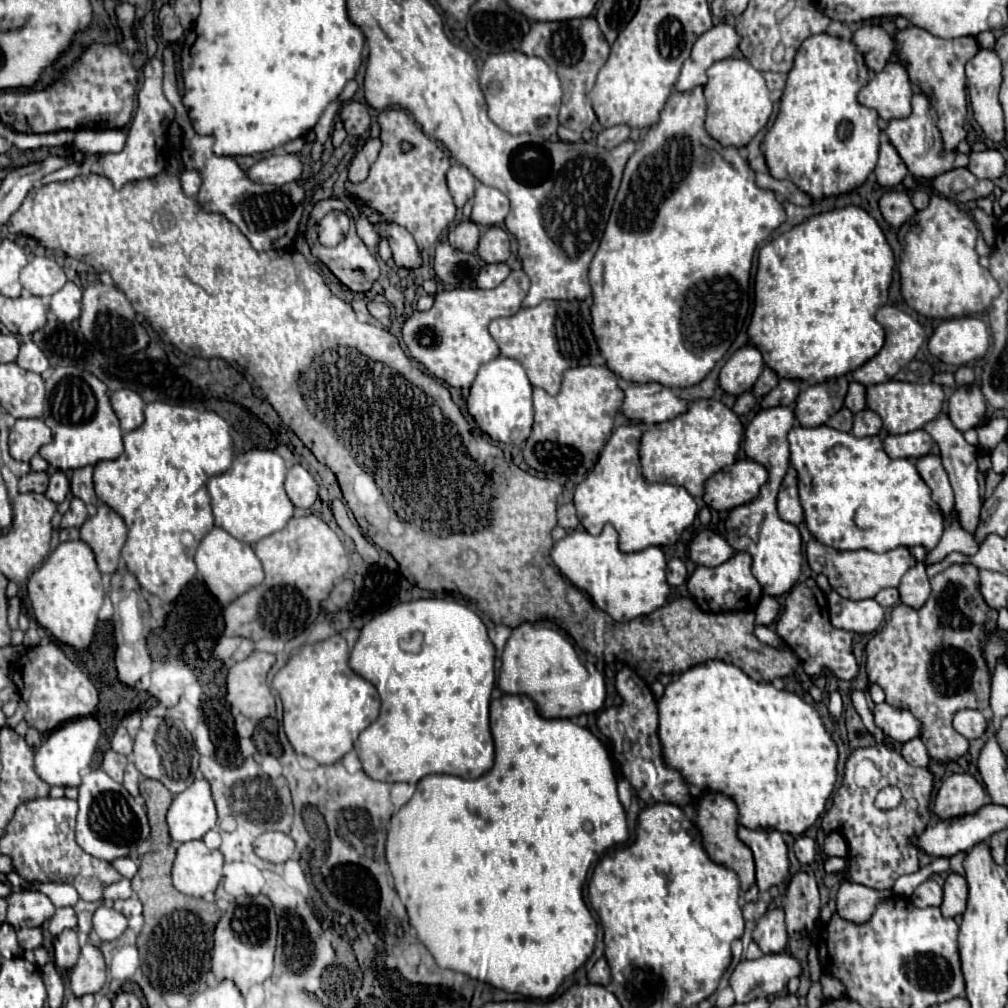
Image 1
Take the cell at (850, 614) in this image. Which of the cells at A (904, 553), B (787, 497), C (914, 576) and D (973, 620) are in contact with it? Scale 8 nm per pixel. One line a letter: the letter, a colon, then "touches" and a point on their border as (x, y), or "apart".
A: touches (850, 598)
B: apart
C: apart
D: touches (880, 628)

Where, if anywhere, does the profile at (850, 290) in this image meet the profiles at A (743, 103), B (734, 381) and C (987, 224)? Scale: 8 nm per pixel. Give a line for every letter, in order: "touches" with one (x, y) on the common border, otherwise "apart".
A: apart
B: touches (759, 352)
C: apart

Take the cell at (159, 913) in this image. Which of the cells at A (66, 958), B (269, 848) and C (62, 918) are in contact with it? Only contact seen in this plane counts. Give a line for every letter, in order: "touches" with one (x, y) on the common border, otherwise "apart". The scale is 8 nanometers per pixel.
A: apart
B: apart
C: apart

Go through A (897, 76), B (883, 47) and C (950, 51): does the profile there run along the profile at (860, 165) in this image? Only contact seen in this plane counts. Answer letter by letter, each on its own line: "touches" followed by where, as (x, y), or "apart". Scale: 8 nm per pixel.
A: touches (864, 104)
B: touches (862, 55)
C: apart

